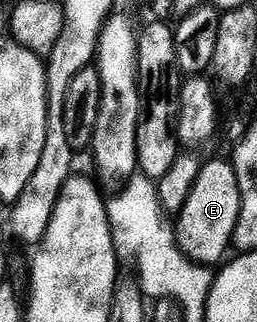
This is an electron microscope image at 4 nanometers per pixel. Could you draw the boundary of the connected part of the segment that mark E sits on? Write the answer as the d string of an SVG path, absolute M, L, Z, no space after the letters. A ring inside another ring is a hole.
M204 162L188 193L188 199L183 207L178 208L179 220L173 223L175 241L180 250L195 263L214 265L213 263L220 262L219 264L222 264L228 258L227 250L232 250L235 226L240 213L241 193L234 166L230 162Z

